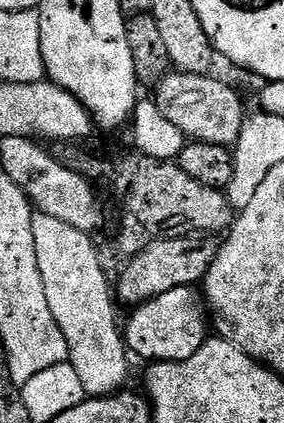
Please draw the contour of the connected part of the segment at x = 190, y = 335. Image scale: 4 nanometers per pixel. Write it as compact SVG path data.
M192 287L167 290L167 294L138 304L130 312L133 313L129 316L129 325L126 323L123 328L125 342L128 351L134 357L142 356L145 362L191 358L195 350L203 347L211 332L206 301L202 293Z

